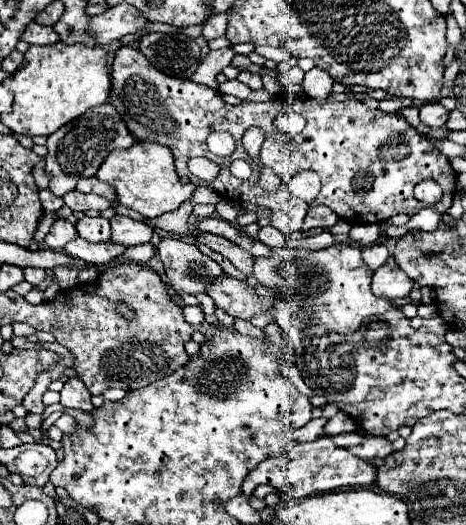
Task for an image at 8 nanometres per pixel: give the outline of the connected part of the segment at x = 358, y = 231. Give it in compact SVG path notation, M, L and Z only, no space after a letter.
M364 223L364 225L354 225L352 231L350 231L350 237L360 243L360 245L372 245L378 241L378 225L370 225L370 223Z

